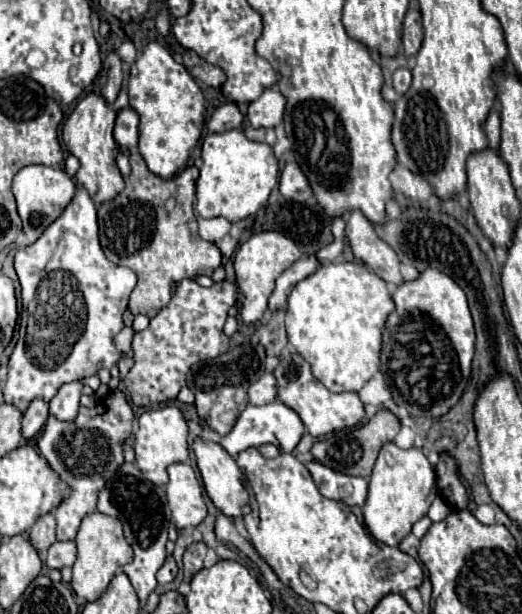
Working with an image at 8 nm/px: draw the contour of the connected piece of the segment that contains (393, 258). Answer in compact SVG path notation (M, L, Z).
M351 211L347 217L345 237L353 249L355 259L371 267L383 281L399 285L403 281L399 273L397 253L383 241L373 229L373 223L361 215L361 211Z

